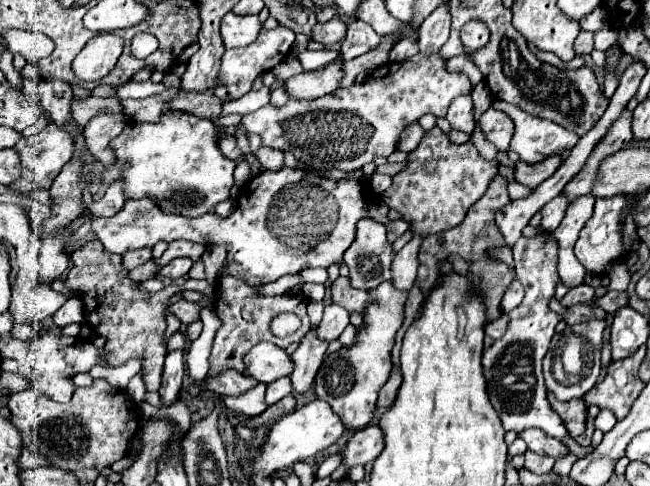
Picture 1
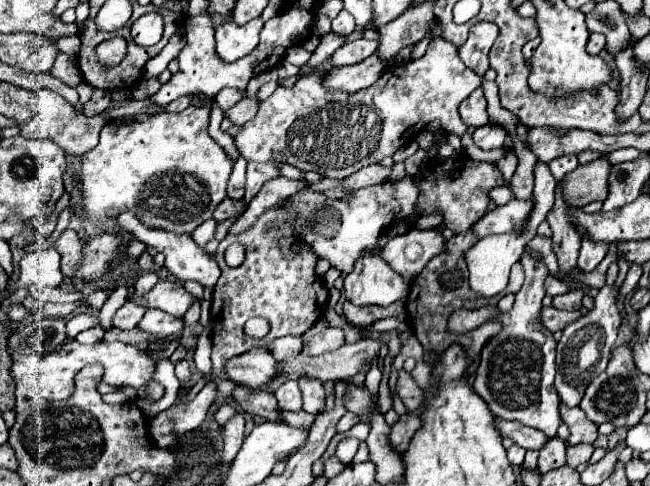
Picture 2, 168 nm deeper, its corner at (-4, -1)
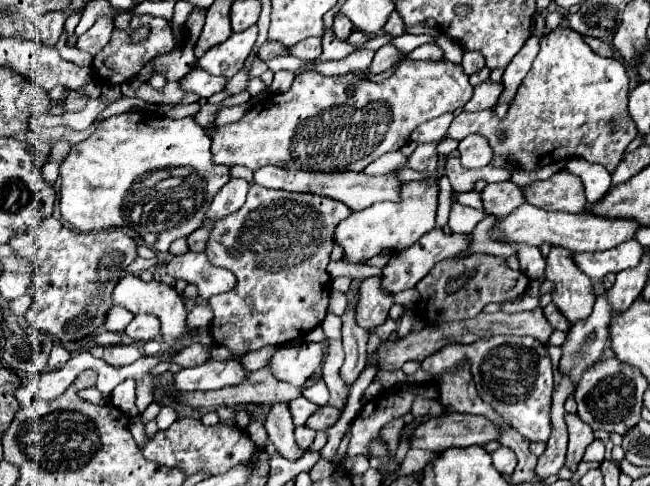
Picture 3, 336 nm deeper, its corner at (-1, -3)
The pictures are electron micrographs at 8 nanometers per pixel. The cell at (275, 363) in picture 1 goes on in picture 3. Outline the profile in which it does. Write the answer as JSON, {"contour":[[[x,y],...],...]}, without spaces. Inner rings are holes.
{"contour":[[[208,360],[206,364],[184,368],[174,374],[174,386],[180,392],[188,390],[218,390],[242,384],[246,370],[238,360]]]}

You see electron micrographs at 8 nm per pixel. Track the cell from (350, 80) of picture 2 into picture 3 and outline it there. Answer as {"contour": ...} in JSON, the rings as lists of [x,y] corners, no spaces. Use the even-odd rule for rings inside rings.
{"contour":[[[390,44],[382,46],[380,50],[376,50],[370,68],[366,68],[366,78],[376,76],[376,74],[388,70],[388,68],[390,68],[392,64],[396,64],[400,58],[402,58],[402,52],[400,52],[400,50],[396,50],[396,48],[390,46]]]}

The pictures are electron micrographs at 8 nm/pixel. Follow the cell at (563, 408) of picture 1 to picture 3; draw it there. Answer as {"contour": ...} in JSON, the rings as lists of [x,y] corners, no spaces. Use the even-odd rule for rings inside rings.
{"contour":[[[566,414],[564,420],[566,420],[566,426],[568,426],[568,436],[570,436],[566,466],[576,470],[576,466],[582,460],[582,454],[584,454],[586,446],[594,442],[594,432],[588,424],[582,424],[582,420],[578,420],[576,414]]]}

